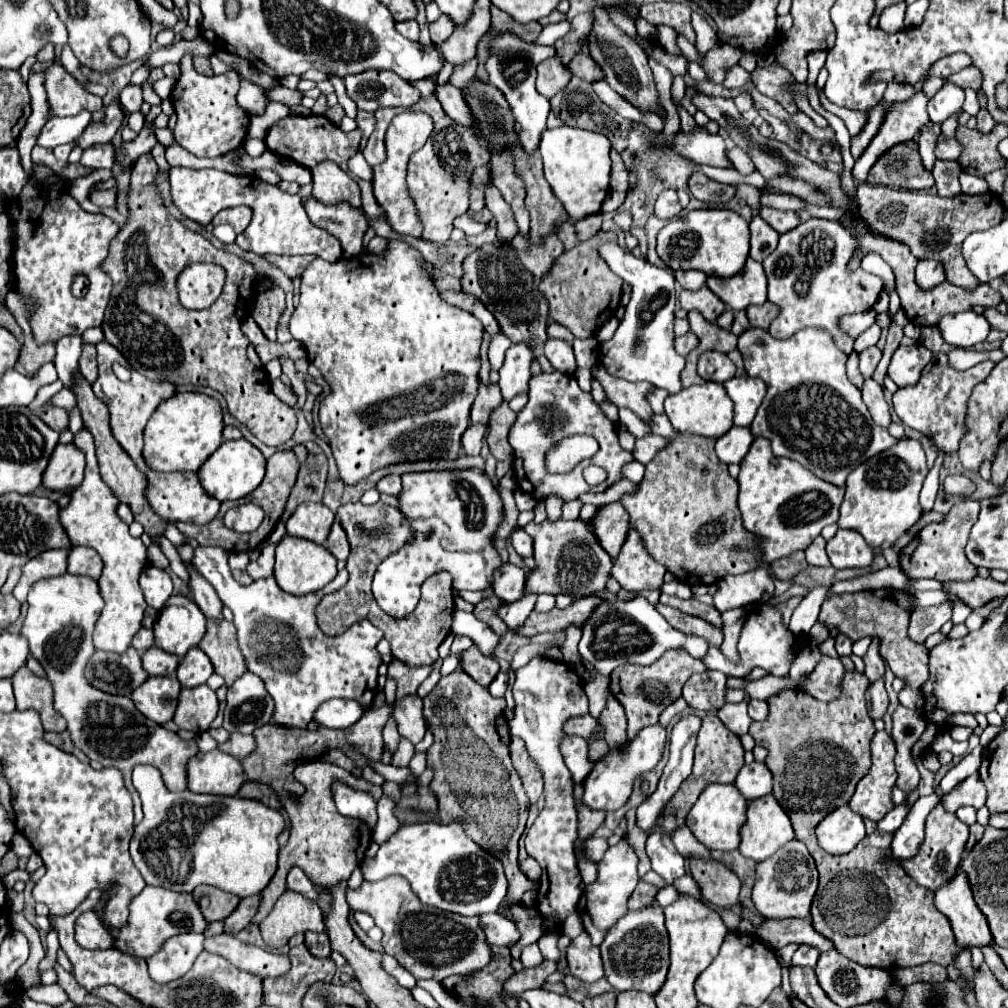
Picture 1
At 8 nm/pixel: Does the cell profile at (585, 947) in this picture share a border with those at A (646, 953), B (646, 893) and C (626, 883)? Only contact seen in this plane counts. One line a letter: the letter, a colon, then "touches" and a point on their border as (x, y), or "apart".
A: touches (601, 961)
B: apart
C: touches (590, 939)

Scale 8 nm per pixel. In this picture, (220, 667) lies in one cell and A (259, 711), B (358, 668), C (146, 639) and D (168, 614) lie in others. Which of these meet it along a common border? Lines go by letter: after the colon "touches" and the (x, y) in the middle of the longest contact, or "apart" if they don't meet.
A: touches (237, 679)
B: touches (239, 646)
C: apart
D: touches (204, 635)

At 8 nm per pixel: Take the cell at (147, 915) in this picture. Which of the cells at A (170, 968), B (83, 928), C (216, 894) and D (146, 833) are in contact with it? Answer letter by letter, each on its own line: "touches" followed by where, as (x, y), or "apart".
A: touches (170, 937)
B: touches (112, 935)
C: touches (198, 906)
D: touches (169, 889)

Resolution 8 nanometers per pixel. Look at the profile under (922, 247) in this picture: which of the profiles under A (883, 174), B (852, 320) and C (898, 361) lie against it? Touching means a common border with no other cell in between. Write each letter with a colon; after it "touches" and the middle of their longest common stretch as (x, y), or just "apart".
A: touches (894, 186)
B: apart
C: apart

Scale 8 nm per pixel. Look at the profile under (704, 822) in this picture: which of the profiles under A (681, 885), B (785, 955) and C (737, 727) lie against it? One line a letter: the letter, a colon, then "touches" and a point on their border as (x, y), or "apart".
A: apart
B: apart
C: apart

